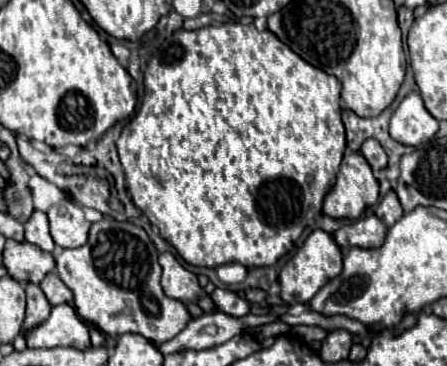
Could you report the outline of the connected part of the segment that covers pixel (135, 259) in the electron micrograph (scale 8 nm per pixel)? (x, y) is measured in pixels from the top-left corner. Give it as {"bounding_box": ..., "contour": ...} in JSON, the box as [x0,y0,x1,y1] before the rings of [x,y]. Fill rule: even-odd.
{"bounding_box":[55,217,191,345],"contour":[[[109,217],[93,223],[89,241],[77,249],[63,249],[59,257],[55,257],[57,273],[63,283],[75,293],[75,309],[87,323],[99,327],[107,335],[125,335],[137,333],[149,339],[155,345],[171,341],[191,319],[185,305],[177,299],[169,299],[161,289],[161,267],[157,263],[157,249],[147,233],[133,223],[119,223]]]}

